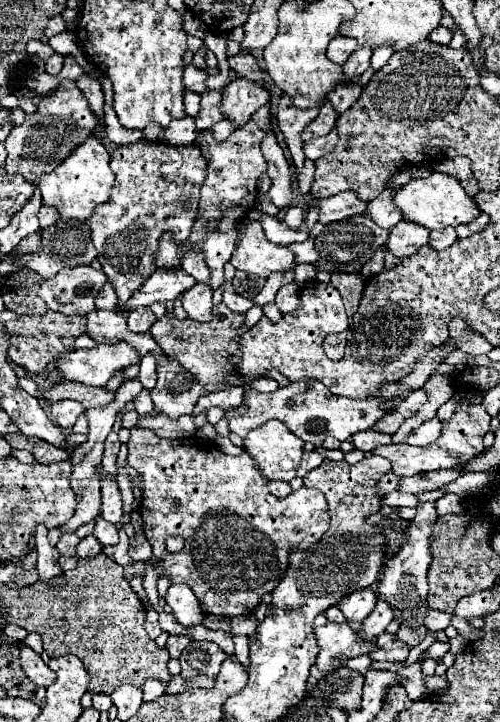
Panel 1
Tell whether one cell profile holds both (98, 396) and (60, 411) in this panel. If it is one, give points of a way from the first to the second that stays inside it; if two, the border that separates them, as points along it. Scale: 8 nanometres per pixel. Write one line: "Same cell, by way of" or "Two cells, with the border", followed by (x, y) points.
Two cells, with the border (49, 405), (55, 402), (60, 402), (64, 399), (71, 399), (79, 402), (79, 404), (82, 404), (86, 409)

